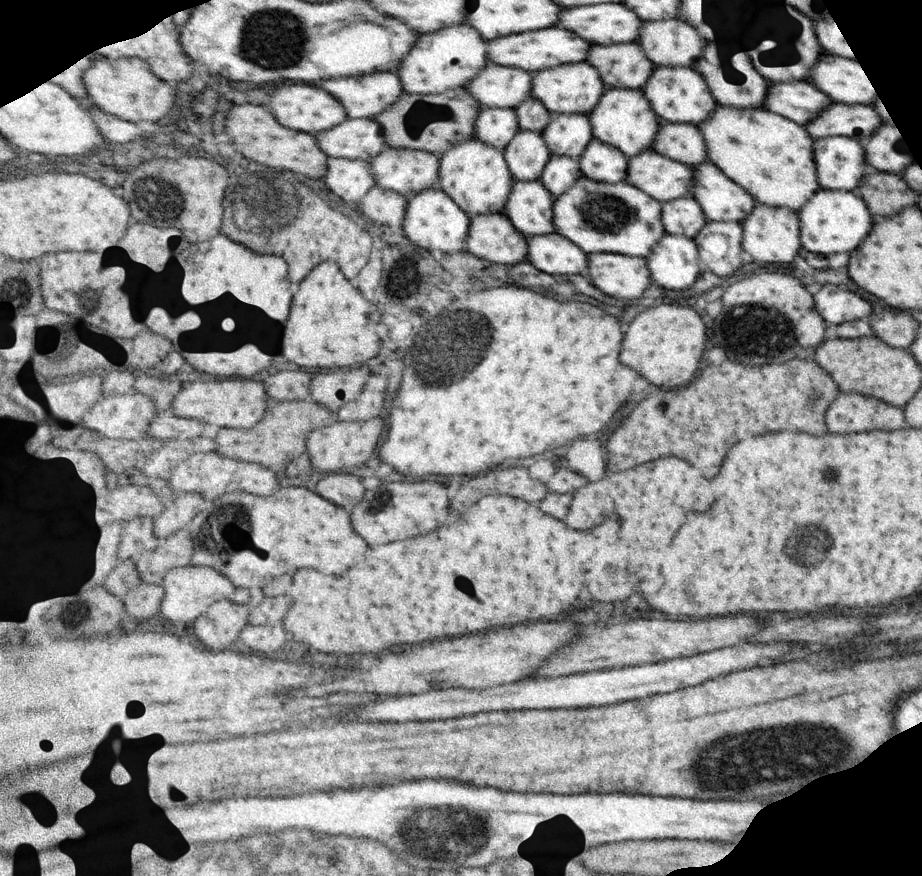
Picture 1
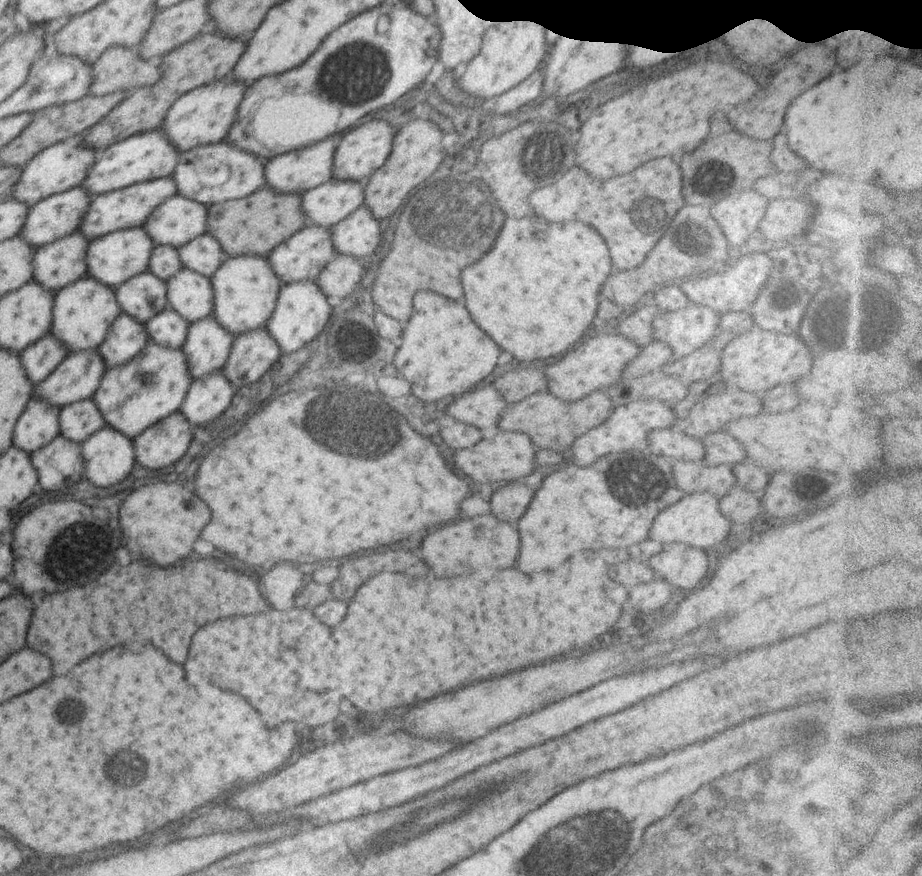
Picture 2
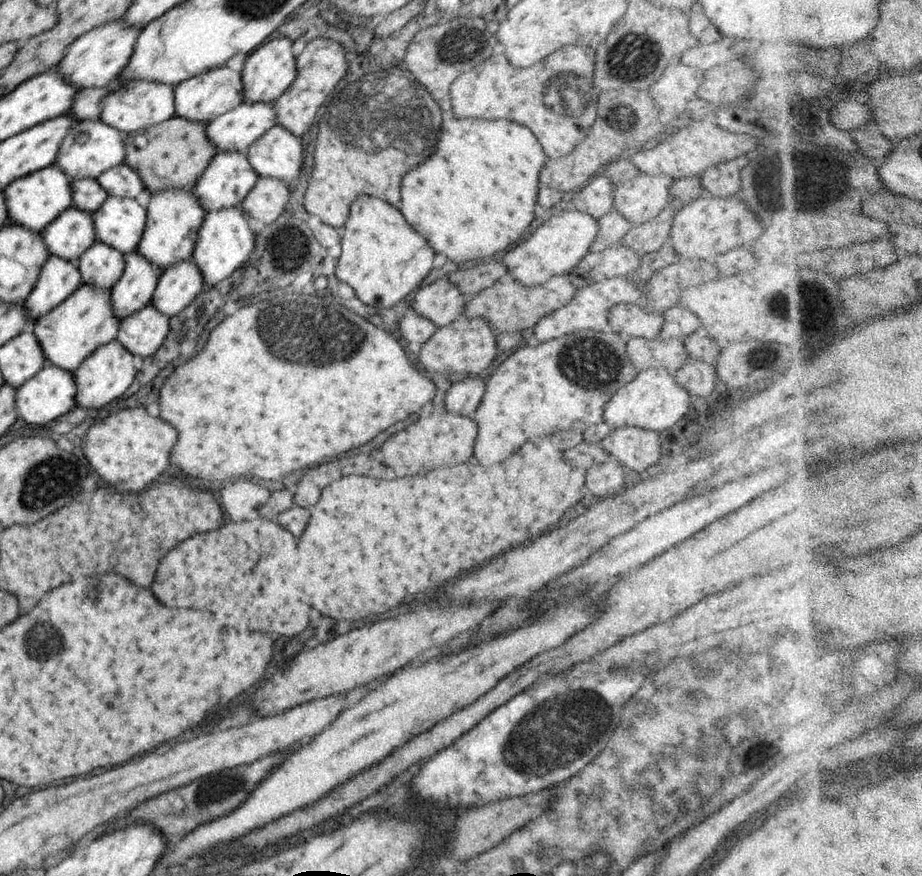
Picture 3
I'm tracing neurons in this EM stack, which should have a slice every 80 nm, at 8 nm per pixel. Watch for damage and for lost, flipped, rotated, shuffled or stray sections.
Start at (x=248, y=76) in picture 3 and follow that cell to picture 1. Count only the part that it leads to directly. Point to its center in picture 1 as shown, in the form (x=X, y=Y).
(x=306, y=109)

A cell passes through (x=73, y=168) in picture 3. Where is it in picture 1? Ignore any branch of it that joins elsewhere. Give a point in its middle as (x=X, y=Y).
(x=497, y=87)

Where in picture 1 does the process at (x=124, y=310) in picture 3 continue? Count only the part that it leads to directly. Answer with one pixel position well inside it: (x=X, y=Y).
(x=529, y=209)

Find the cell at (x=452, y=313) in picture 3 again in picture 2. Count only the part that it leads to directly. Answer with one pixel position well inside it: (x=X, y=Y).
(x=480, y=409)

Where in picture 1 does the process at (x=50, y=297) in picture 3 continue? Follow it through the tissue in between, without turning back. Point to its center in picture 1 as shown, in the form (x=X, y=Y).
(x=601, y=162)

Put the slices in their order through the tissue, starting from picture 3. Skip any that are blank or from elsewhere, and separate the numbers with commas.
3, 2, 1

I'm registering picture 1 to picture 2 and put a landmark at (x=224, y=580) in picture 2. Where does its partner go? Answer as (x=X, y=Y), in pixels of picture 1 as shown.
(x=635, y=426)

